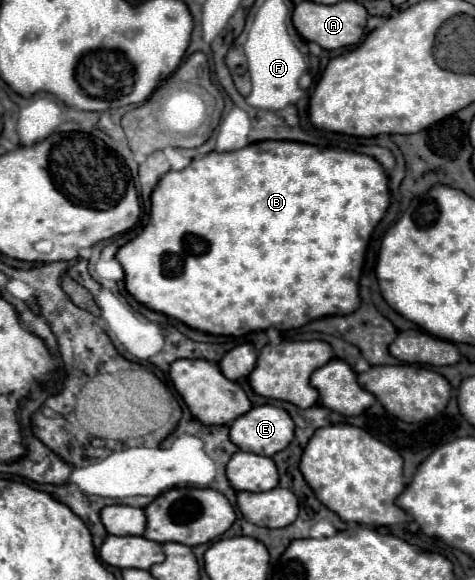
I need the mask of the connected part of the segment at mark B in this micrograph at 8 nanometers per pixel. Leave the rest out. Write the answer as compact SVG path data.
M258 141L232 153L212 151L208 155L192 159L192 163L182 171L168 171L152 191L152 209L150 209L152 227L144 227L138 237L122 245L116 253L116 259L126 275L124 277L126 291L138 303L146 305L152 311L174 317L192 329L212 335L232 335L232 337L242 337L252 331L264 331L268 327L274 327L278 331L288 331L302 327L308 321L324 315L348 315L358 309L360 305L358 281L362 274L360 267L364 261L364 249L374 225L386 213L388 203L390 203L388 177L382 165L368 155L348 153L348 151L340 153L336 149L318 149L314 145L304 145L294 141Z

